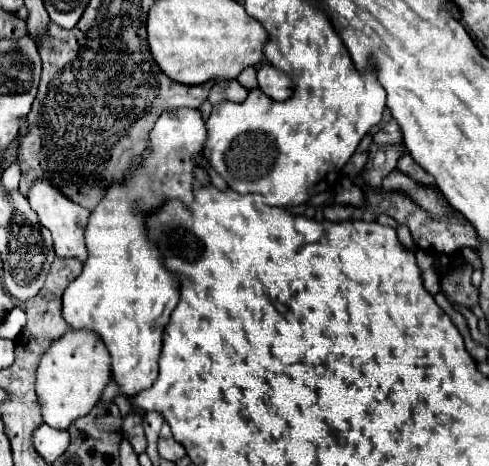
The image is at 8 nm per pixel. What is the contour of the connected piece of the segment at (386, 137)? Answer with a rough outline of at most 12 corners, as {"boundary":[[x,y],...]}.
{"boundary":[[395,120],[373,136],[377,146],[399,146],[401,130]]}

